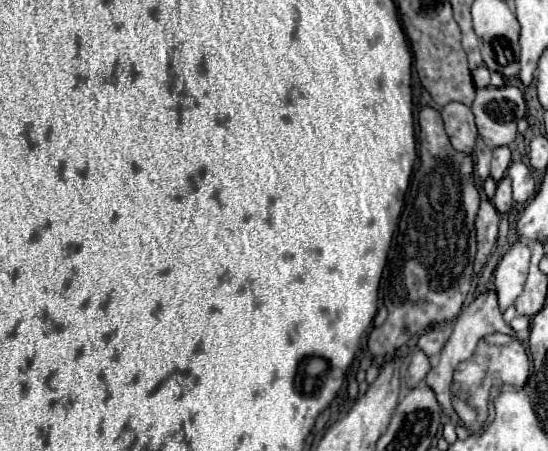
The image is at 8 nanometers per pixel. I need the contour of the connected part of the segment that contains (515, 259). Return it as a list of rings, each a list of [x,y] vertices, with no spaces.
[[[515,241],[495,271],[495,291],[501,313],[521,295],[529,271],[529,245]]]

